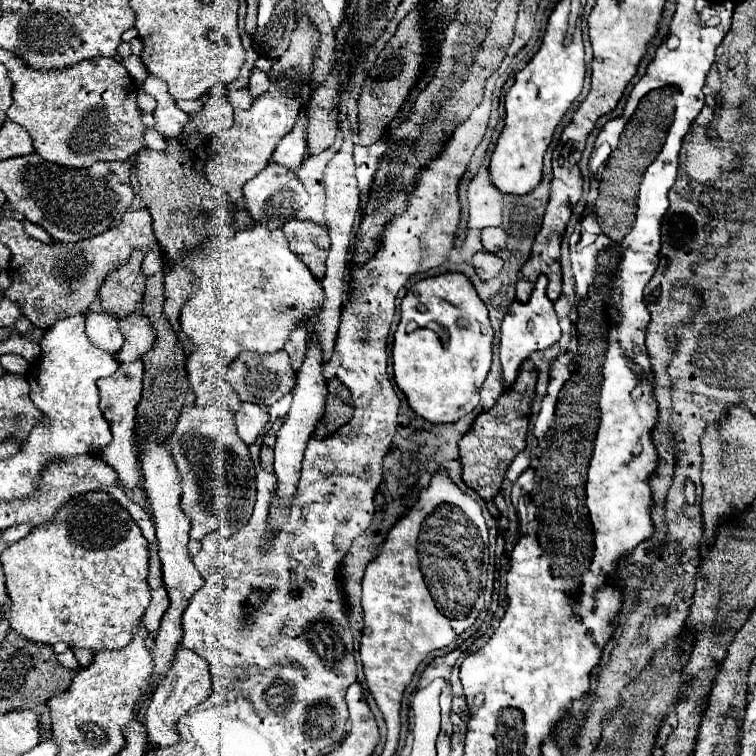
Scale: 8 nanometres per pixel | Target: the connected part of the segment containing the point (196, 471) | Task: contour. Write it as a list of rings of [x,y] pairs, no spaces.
[[[226,402],[182,408],[170,436],[172,456],[182,476],[182,510],[192,520],[190,538],[202,540],[210,530],[227,538],[248,524],[254,508],[254,464],[248,446],[236,434],[234,412]]]

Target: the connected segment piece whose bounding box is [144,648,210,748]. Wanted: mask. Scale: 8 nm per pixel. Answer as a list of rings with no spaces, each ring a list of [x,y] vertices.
[[[176,650],[172,666],[166,670],[164,678],[160,680],[158,688],[154,690],[150,704],[146,708],[146,716],[144,716],[144,728],[148,732],[148,742],[150,748],[166,748],[166,746],[174,746],[180,738],[176,732],[176,722],[180,716],[184,716],[190,708],[194,708],[196,704],[200,704],[210,692],[210,672],[208,672],[208,664],[196,656],[192,650]]]

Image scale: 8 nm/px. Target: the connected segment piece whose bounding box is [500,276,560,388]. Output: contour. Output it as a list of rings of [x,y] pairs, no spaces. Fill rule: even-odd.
[[[544,276],[538,278],[534,292],[526,304],[520,304],[518,300],[508,308],[504,320],[502,320],[502,336],[500,336],[500,362],[502,362],[502,380],[504,388],[510,388],[516,380],[520,364],[534,352],[534,350],[546,350],[552,344],[560,340],[560,324],[556,318],[556,312],[552,308],[552,302],[546,296],[546,284],[548,280]]]

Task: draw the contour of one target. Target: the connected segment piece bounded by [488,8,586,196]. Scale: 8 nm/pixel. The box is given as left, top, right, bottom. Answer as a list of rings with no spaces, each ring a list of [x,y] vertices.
[[[556,8],[548,20],[548,28],[540,50],[534,58],[516,74],[514,86],[506,94],[506,126],[498,138],[498,144],[490,158],[490,182],[502,194],[524,196],[532,192],[542,180],[542,158],[552,140],[552,134],[566,114],[570,104],[582,92],[586,68],[584,46],[564,44],[568,14]]]

